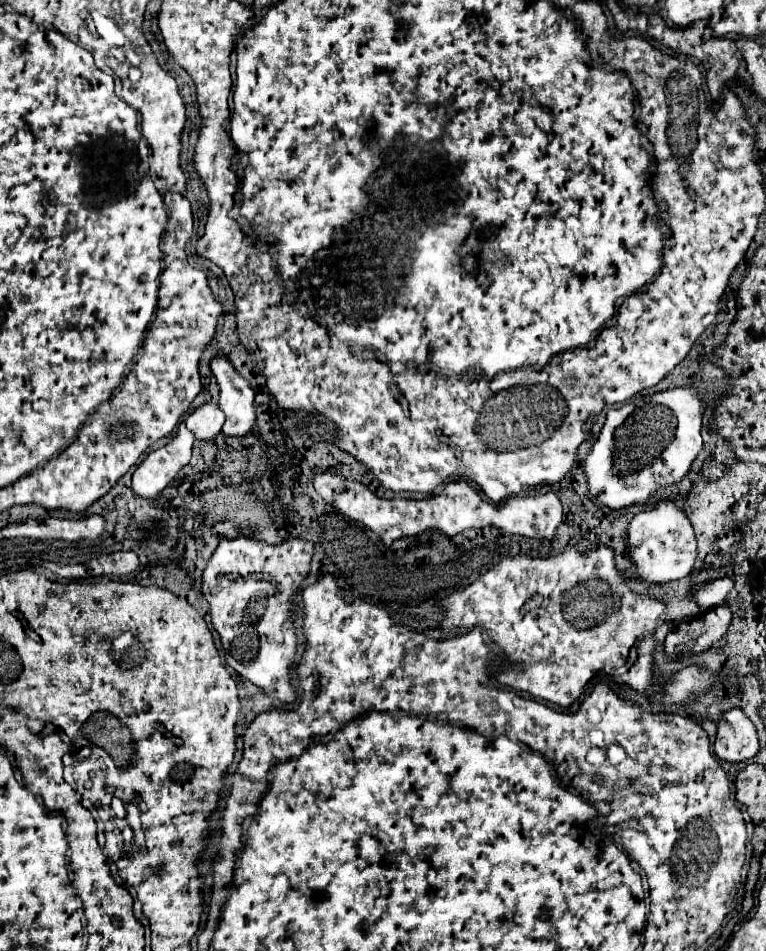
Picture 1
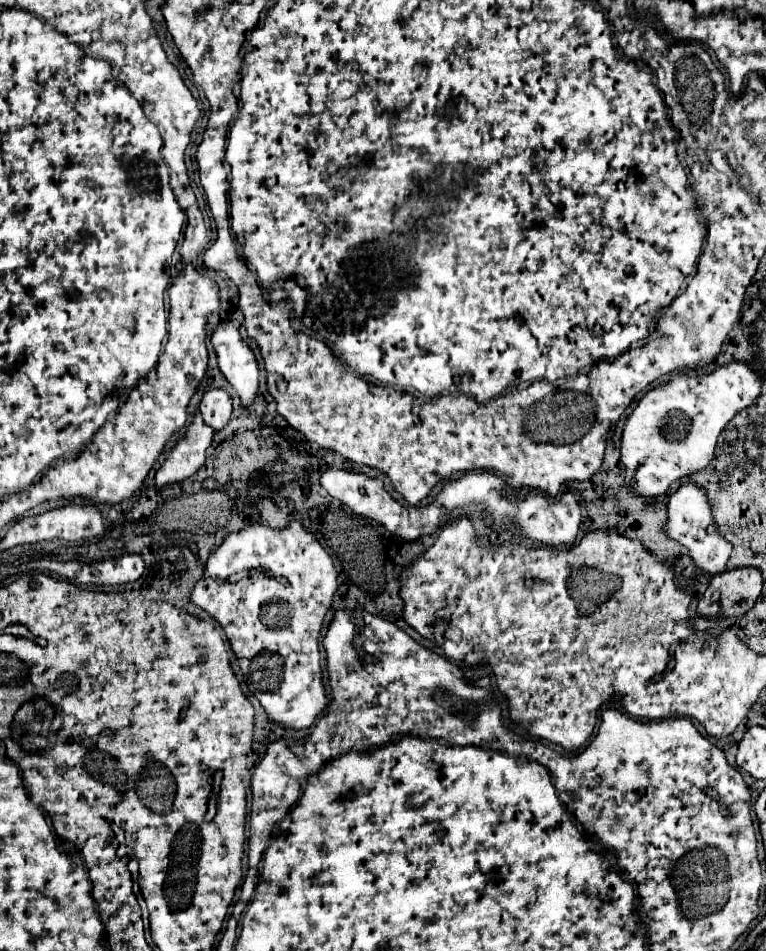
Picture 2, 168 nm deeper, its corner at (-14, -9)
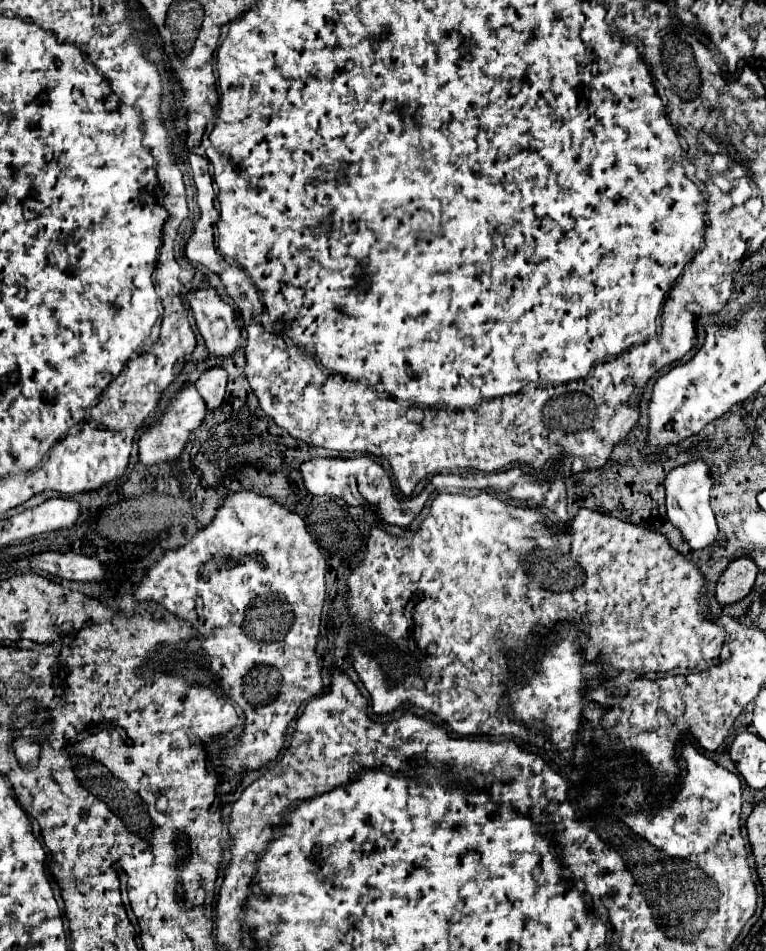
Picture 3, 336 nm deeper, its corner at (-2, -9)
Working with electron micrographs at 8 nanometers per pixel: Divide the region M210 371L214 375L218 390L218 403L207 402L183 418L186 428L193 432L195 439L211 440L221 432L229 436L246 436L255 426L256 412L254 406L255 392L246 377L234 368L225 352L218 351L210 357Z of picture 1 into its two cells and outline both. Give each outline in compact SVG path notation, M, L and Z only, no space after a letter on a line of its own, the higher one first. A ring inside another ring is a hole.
M218 351L209 359L218 390L218 405L225 415L222 432L237 437L249 435L256 419L253 387L234 368L225 352Z
M207 402L183 418L195 439L211 440L222 432L225 415L218 403Z

